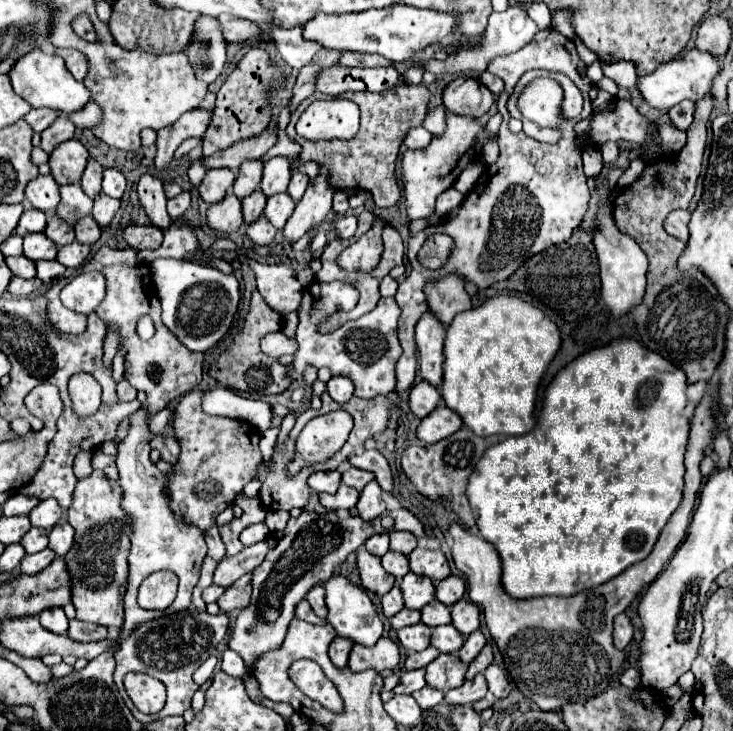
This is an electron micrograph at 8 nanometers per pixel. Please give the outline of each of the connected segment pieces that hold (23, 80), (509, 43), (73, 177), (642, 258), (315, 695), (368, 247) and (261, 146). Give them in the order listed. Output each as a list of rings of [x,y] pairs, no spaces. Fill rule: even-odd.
[[[32,50],[30,54],[26,54],[24,58],[20,58],[20,62],[16,62],[16,66],[10,70],[10,80],[14,86],[14,92],[18,96],[22,96],[32,108],[52,108],[64,114],[72,114],[82,110],[88,102],[90,102],[90,90],[72,78],[72,74],[68,74],[64,60],[60,56],[54,54],[46,54],[42,50]]]
[[[508,8],[506,12],[490,14],[486,32],[478,40],[478,44],[468,46],[468,48],[460,48],[460,50],[448,54],[448,58],[442,62],[440,60],[428,60],[428,62],[424,62],[424,70],[434,72],[436,76],[462,74],[462,72],[484,72],[496,56],[508,56],[508,54],[520,50],[528,40],[534,38],[536,32],[538,32],[538,26],[530,20],[530,16],[526,14],[524,8]]]
[[[68,140],[50,154],[50,168],[54,180],[62,184],[78,184],[82,178],[82,172],[88,162],[88,150],[78,140]]]
[[[602,200],[602,206],[598,210],[598,226],[594,232],[594,246],[598,252],[600,260],[600,280],[602,280],[602,298],[608,304],[610,312],[614,318],[630,314],[632,308],[636,308],[642,302],[644,288],[646,288],[646,270],[648,270],[648,260],[646,254],[632,242],[632,238],[624,236],[612,216],[608,204]]]
[[[309,659],[295,661],[288,670],[292,682],[312,700],[328,710],[342,710],[336,686],[326,678],[320,666]]]
[[[376,222],[374,228],[370,228],[364,238],[348,246],[340,258],[338,266],[346,272],[372,272],[384,252],[382,248],[382,228],[384,222]]]
[[[276,128],[272,132],[264,132],[258,138],[250,138],[248,142],[238,142],[236,146],[228,150],[220,150],[210,158],[202,158],[202,164],[212,168],[230,168],[234,174],[238,174],[238,168],[246,160],[258,160],[262,154],[266,154],[276,144]]]

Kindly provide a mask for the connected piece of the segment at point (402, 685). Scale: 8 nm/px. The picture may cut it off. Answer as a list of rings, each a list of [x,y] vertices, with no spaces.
[[[422,668],[412,670],[412,672],[404,670],[400,674],[400,682],[394,688],[394,694],[412,694],[412,692],[424,688],[424,686],[426,686],[426,680],[424,680],[424,670]]]

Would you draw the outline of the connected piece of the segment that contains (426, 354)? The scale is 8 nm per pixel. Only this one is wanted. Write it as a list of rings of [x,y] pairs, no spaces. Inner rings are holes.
[[[428,312],[416,326],[416,344],[420,350],[420,376],[432,386],[442,384],[446,326]]]

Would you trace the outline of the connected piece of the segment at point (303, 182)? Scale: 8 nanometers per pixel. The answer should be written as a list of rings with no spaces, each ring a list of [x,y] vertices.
[[[296,170],[296,172],[292,172],[292,180],[290,180],[290,184],[288,184],[288,190],[286,190],[286,192],[292,196],[292,200],[294,200],[294,202],[298,202],[298,200],[304,196],[306,186],[308,186],[308,176]]]

